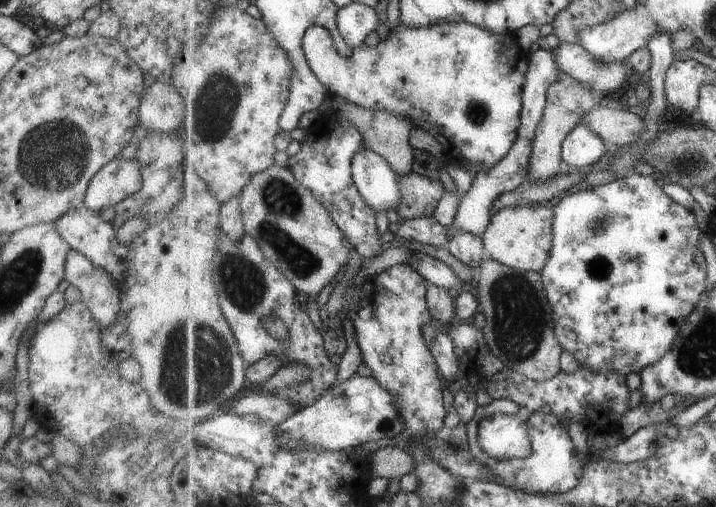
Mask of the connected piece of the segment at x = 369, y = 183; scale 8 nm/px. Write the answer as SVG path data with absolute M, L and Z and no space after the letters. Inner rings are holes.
M363 147L353 155L352 173L363 198L376 212L396 210L403 198L399 174L384 156Z

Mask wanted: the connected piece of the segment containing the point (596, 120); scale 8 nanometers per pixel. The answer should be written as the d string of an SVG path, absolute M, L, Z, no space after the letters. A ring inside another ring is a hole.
M600 104L584 114L580 122L597 131L597 134L600 134L612 147L621 147L635 142L645 130L645 122L639 114L624 109L615 110Z

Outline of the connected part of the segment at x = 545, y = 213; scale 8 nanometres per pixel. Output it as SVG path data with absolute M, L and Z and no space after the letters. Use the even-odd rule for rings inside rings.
M554 203L529 205L526 207L505 207L497 211L482 237L488 258L501 261L504 265L525 271L542 271L551 254L554 237L552 222Z

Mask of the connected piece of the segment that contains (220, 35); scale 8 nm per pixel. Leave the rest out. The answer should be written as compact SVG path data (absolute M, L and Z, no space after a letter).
M234 4L221 6L220 10L216 13L216 20L213 21L212 29L209 31L205 40L200 45L195 46L196 52L192 51L193 46L187 46L188 51L182 51L178 57L173 59L172 64L172 79L170 84L175 87L175 90L179 93L182 99L186 100L186 119L182 121L182 125L179 128L177 134L173 133L158 133L157 131L146 131L145 135L135 143L137 149L133 159L138 162L140 172L140 187L127 198L121 200L117 204L112 206L115 214L121 216L123 220L134 216L145 217L149 215L156 215L158 217L165 216L171 209L179 202L182 197L182 182L185 175L196 175L201 177L209 190L216 196L216 199L220 203L229 201L230 198L234 198L236 195L240 195L245 185L250 181L252 176L256 173L261 173L271 166L275 165L276 152L278 151L276 145L277 133L281 132L282 126L280 125L280 116L284 113L284 108L288 104L288 100L292 89L292 78L296 72L294 62L289 56L288 52L277 42L277 39L272 35L269 27L263 18L255 19L253 16L249 16L245 10L239 10L235 8Z

